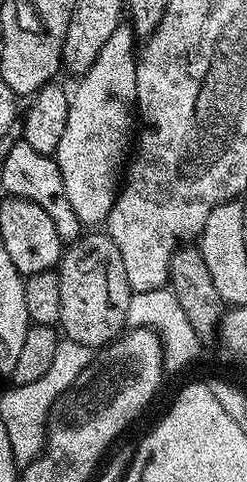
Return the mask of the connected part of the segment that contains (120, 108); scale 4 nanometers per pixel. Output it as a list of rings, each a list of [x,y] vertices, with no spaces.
[[[121,23],[114,31],[114,35],[110,35],[110,39],[106,39],[106,44],[102,46],[102,51],[98,51],[98,59],[94,59],[94,67],[90,67],[90,71],[86,71],[84,76],[75,82],[76,90],[73,88],[70,93],[70,119],[66,119],[66,131],[62,135],[62,139],[58,143],[58,151],[54,154],[58,167],[62,171],[62,179],[66,187],[66,199],[70,199],[70,207],[74,207],[74,215],[78,215],[81,226],[96,227],[99,223],[107,222],[110,211],[116,202],[117,192],[122,184],[122,174],[126,169],[126,162],[130,157],[130,146],[134,141],[134,129],[132,133],[132,121],[134,125],[134,114],[137,112],[136,107],[136,59],[137,54],[132,53],[132,41],[134,42],[134,34],[131,24]]]

